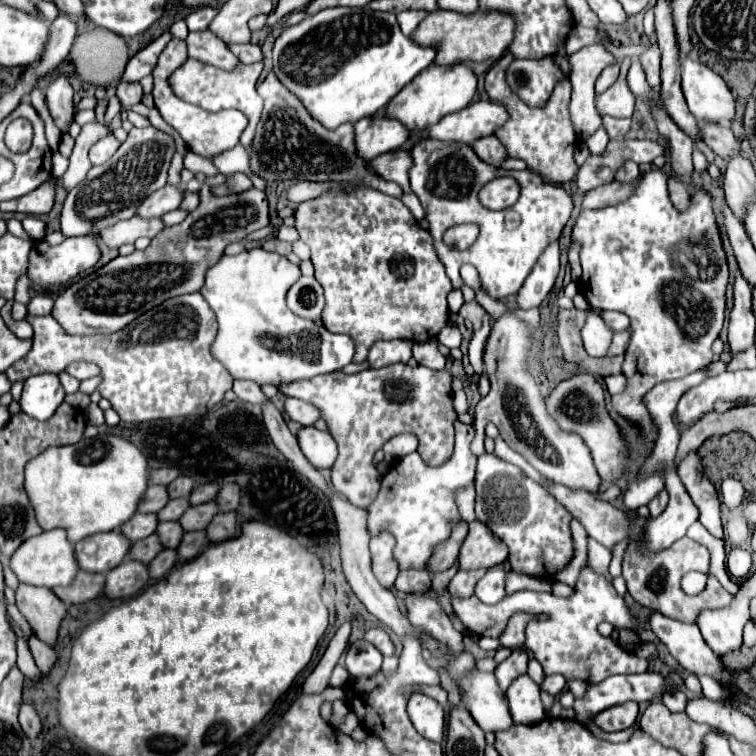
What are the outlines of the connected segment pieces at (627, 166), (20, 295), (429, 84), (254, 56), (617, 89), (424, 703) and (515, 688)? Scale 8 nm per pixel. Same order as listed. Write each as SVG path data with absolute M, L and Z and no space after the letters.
M627 160L627 162L623 162L623 166L617 170L615 180L629 182L629 180L635 180L637 176L639 176L639 166L637 166L633 160Z
M21 276L19 282L17 282L15 300L17 302L23 302L23 304L29 304L29 278L27 276Z
M431 64L429 68L425 68L425 72L415 76L397 96L393 96L393 100L389 100L389 106L385 108L385 116L395 118L409 132L425 130L431 124L437 124L443 116L469 106L475 92L477 92L477 76L465 64L455 64L455 66Z
M229 44L229 50L243 62L243 64L253 64L261 62L263 54L257 44Z
M625 58L620 63L620 74L617 82L597 96L597 110L599 114L609 114L615 118L629 118L635 108L635 96L631 94L627 83L627 74L631 66L631 59Z
M413 694L407 702L407 714L421 736L425 736L427 740L433 740L433 742L443 742L445 710L437 700L433 700L425 694Z
M523 674L511 682L507 688L507 698L515 724L533 724L545 718L539 692L539 686L529 678L529 674Z

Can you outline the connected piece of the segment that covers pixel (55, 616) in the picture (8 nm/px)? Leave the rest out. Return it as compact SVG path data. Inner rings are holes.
M21 584L15 596L17 596L17 608L31 624L35 636L53 648L57 644L61 620L67 614L67 606L57 596L53 596L49 588L35 588Z

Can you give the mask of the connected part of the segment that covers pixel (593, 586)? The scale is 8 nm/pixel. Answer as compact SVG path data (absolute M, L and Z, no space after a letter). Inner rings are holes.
M585 568L585 572L581 572L581 580L577 582L575 594L571 598L557 598L547 592L521 590L505 596L499 604L493 606L483 604L477 596L453 596L451 602L457 618L467 630L489 638L499 638L505 630L507 620L519 610L547 614L549 620L535 620L533 624L527 624L527 648L541 662L545 674L561 674L567 682L583 680L587 684L599 684L611 674L639 674L649 668L647 658L639 658L632 651L619 646L613 638L605 638L597 632L599 622L611 622L619 624L621 628L639 630L639 620L629 612L625 600L615 592L615 588L603 576L597 576L591 568Z

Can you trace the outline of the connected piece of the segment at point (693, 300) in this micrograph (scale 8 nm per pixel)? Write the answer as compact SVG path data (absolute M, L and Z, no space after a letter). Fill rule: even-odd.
M649 170L637 192L623 204L603 210L581 210L571 242L581 244L587 302L593 308L619 310L631 318L633 336L623 362L623 374L629 384L625 392L613 396L613 406L621 416L643 428L647 436L645 458L649 458L657 440L657 426L647 408L643 408L643 394L657 382L683 378L707 366L713 360L711 344L725 322L729 266L711 196L707 190L695 188L691 206L681 212L669 200L667 174L663 170ZM681 242L695 244L695 250L703 254L703 258L695 258L695 280L679 270L673 258L673 250Z

